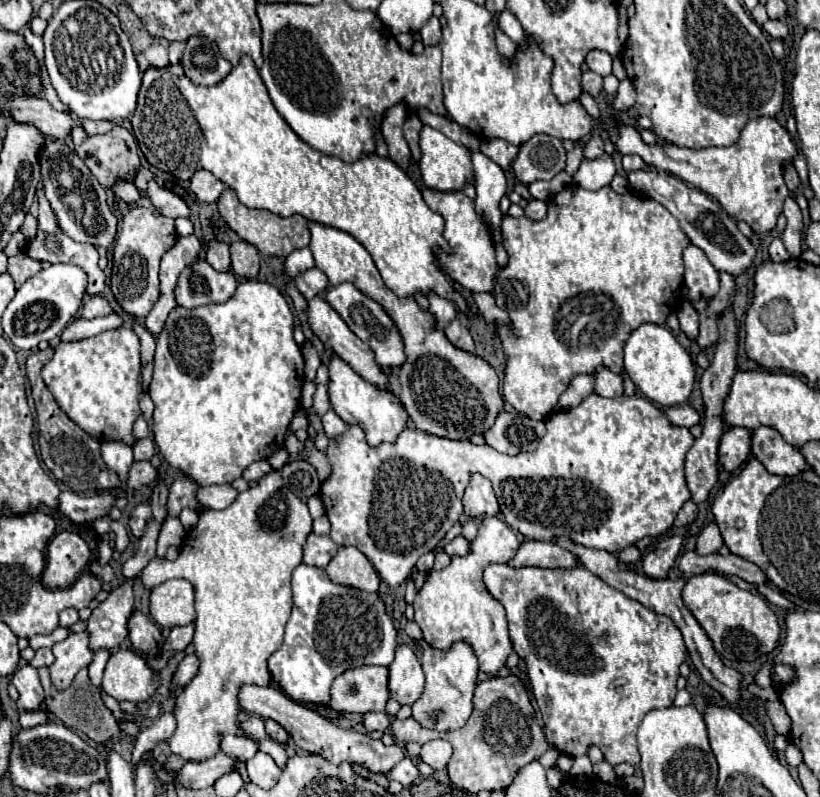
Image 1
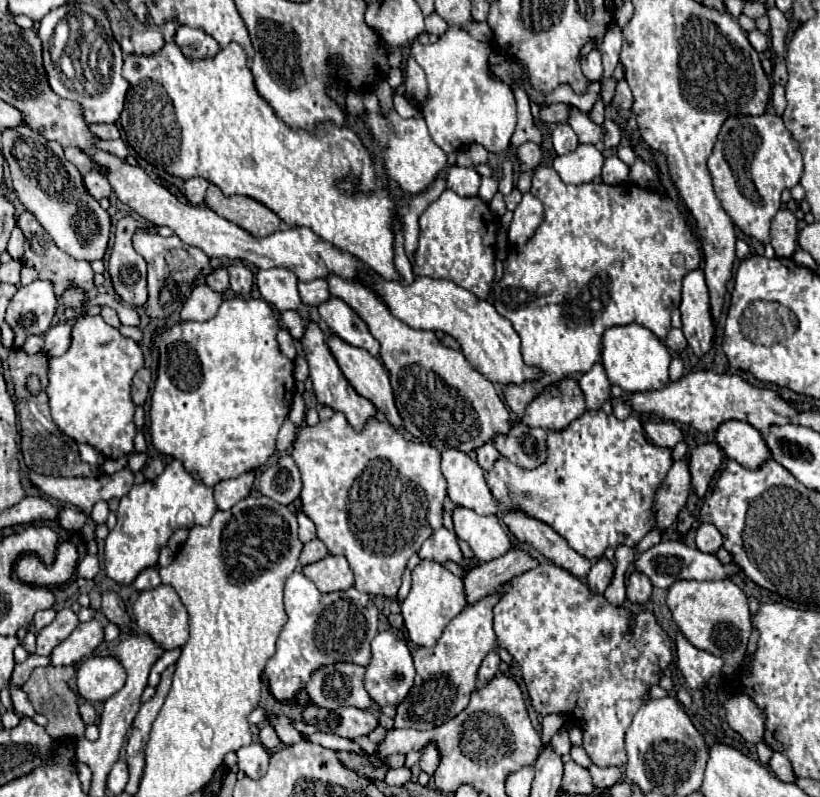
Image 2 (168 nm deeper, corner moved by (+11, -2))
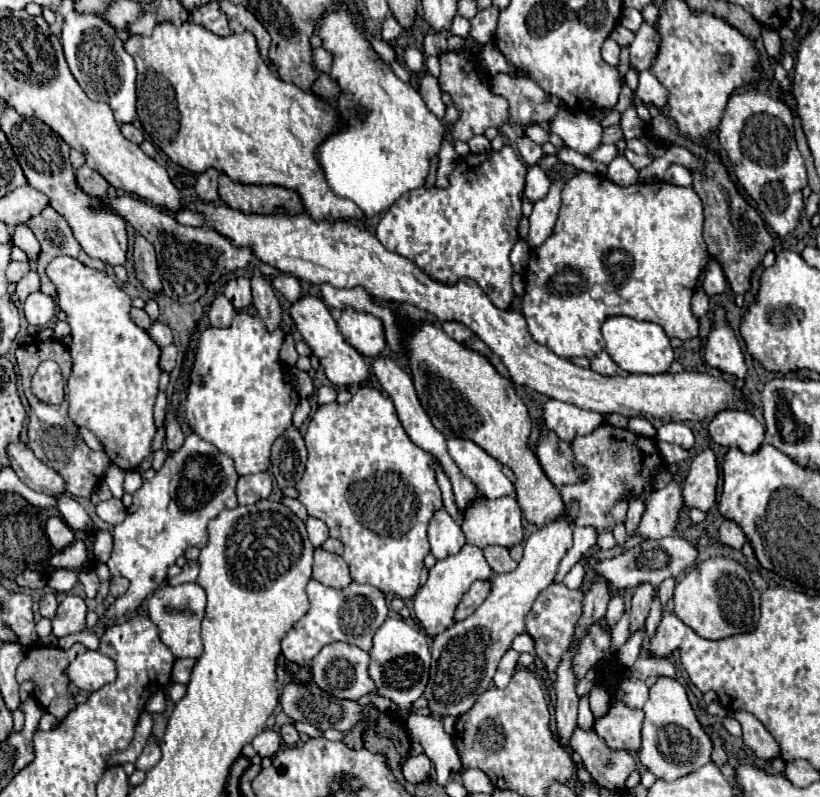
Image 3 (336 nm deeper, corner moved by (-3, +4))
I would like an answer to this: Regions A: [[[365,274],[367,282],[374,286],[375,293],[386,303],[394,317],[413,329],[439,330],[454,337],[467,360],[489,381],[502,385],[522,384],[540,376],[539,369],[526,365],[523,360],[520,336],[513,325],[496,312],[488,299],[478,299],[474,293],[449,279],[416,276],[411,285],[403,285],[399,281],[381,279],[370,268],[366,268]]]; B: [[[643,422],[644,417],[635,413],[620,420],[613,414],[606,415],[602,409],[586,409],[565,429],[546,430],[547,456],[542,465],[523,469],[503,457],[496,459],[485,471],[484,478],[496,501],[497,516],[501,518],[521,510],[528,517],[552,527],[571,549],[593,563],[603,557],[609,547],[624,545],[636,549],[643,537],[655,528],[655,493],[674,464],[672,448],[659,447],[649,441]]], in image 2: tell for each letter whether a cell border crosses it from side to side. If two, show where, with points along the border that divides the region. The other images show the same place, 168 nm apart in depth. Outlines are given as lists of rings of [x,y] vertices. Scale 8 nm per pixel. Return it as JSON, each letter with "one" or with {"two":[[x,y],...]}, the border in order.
{"A":"one","B":"one"}

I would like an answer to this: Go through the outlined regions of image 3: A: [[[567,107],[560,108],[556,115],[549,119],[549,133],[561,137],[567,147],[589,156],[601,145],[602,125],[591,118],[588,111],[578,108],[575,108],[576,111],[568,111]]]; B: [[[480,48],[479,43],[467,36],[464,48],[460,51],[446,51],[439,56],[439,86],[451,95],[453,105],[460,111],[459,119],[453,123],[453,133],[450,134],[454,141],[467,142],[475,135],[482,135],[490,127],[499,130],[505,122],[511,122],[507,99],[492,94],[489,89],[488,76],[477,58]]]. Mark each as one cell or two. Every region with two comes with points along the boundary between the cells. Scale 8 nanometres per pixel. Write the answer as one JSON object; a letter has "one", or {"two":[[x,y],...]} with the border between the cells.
{"A":"one","B":"one"}

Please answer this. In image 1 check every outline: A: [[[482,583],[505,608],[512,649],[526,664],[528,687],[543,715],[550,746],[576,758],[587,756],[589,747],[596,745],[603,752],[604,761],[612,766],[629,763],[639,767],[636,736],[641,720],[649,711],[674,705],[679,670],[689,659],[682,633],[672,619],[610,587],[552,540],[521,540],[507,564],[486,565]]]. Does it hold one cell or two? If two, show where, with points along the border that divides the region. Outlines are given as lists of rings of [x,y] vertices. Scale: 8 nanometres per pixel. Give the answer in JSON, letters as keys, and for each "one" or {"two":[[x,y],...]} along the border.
{"A":{"two":[[505,564],[513,567],[538,566],[550,568],[569,568],[577,564]]}}

